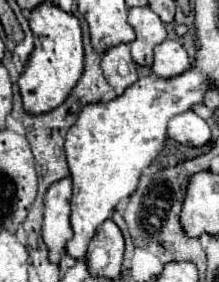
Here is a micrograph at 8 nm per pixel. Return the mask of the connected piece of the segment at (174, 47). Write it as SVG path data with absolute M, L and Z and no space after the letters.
M164 40L154 48L152 72L160 78L172 78L190 68L190 58L178 40Z

